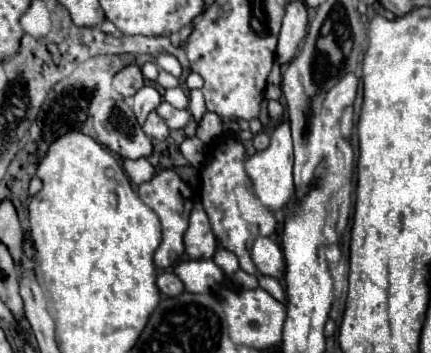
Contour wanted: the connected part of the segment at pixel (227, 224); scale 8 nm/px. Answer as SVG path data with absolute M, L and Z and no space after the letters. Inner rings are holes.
M222 136L220 142L210 150L210 160L208 160L206 168L202 170L202 204L204 204L204 210L210 218L212 232L218 238L220 246L238 256L240 268L244 272L256 274L258 270L252 262L250 250L252 250L252 244L258 236L258 226L246 222L240 216L240 210L238 210L238 204L236 204L236 194L234 194L234 188L238 184L248 182L244 162L246 162L246 150L244 150L242 142L236 140L236 138L230 138L230 136Z

